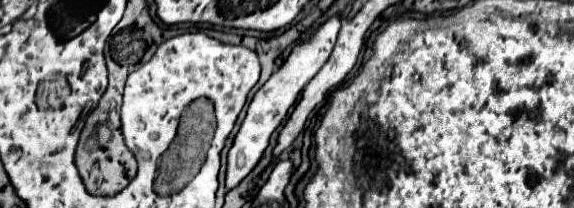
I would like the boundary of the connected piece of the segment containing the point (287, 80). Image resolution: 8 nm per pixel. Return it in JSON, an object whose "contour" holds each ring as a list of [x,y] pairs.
{"contour":[[[330,18],[326,24],[322,24],[318,28],[318,32],[306,42],[306,44],[298,44],[290,58],[270,76],[270,80],[254,94],[250,106],[248,106],[248,114],[234,138],[234,146],[228,152],[228,170],[226,170],[226,188],[232,190],[236,188],[258,164],[258,160],[262,158],[268,140],[272,136],[272,132],[282,124],[282,120],[286,118],[290,106],[296,102],[298,94],[304,90],[304,86],[316,76],[316,72],[324,66],[324,62],[328,60],[334,44],[336,44],[336,36],[340,30],[340,18]]]}

